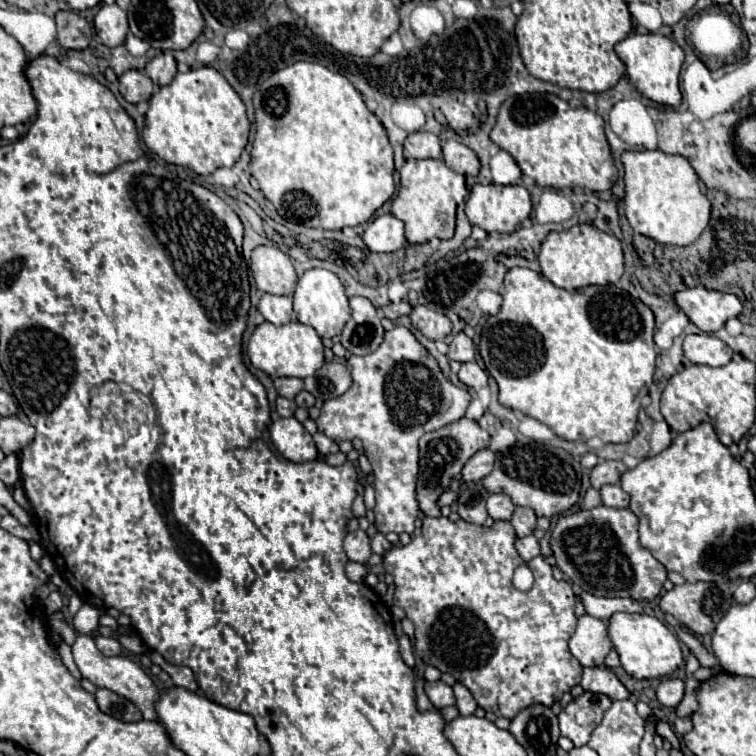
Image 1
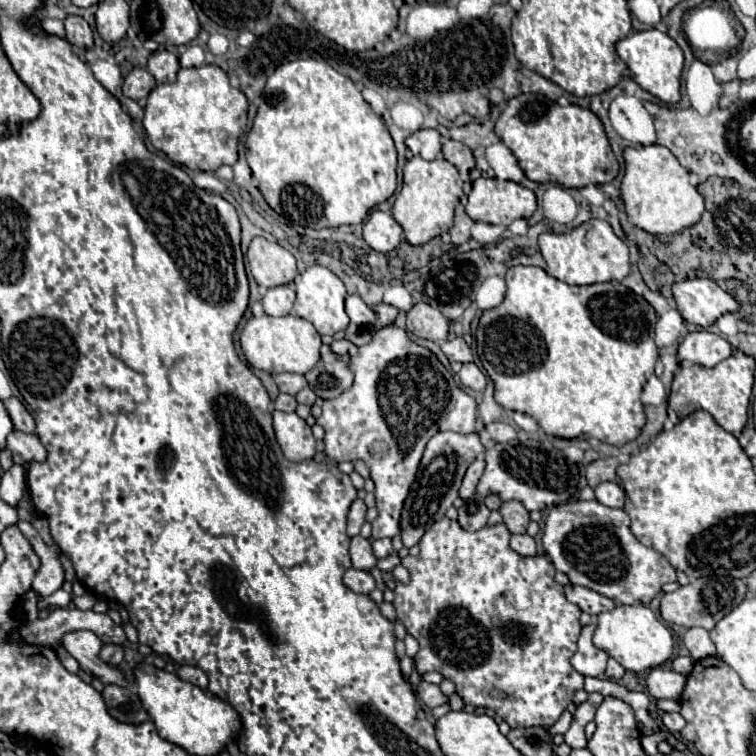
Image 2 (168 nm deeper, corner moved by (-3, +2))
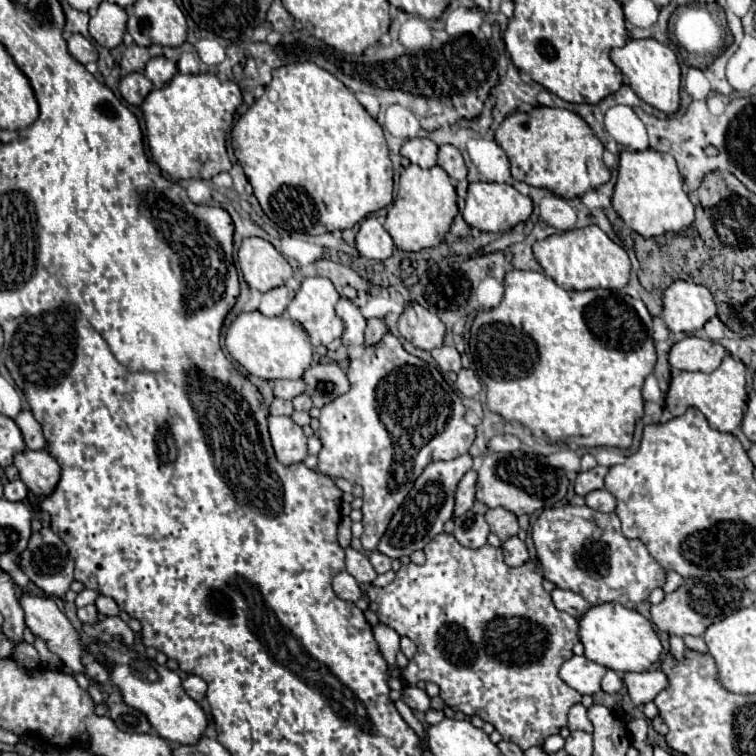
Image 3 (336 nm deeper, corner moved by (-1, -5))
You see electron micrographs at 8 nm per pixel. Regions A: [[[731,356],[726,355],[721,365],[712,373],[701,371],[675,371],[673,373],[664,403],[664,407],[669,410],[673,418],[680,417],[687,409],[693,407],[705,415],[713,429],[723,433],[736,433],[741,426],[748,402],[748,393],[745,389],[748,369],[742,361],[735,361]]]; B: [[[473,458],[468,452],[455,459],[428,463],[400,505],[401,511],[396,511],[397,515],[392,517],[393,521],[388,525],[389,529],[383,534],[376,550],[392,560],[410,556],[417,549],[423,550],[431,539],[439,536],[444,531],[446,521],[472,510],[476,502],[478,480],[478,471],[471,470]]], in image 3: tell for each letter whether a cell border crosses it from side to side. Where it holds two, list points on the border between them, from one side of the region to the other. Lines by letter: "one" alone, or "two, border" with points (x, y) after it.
A: one
B: two, border (470, 470), (457, 483), (454, 492), (454, 515)

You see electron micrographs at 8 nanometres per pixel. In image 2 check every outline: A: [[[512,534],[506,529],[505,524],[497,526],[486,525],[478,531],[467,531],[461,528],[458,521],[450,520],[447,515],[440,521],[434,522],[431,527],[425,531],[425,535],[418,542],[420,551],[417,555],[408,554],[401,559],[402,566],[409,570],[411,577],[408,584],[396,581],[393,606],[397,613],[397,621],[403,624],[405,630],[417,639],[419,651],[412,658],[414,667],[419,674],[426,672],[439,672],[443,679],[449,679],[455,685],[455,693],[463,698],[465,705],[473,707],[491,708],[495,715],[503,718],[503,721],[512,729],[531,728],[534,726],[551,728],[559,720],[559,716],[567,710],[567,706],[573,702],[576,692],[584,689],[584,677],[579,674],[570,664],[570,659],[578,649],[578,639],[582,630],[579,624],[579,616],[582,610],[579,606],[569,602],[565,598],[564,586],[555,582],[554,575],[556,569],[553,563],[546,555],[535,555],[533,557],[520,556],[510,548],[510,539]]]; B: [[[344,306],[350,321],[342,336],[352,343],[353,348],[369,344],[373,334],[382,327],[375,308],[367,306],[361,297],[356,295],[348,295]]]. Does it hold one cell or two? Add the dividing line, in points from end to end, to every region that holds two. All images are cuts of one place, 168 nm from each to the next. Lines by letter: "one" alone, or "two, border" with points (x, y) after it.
A: one
B: one

